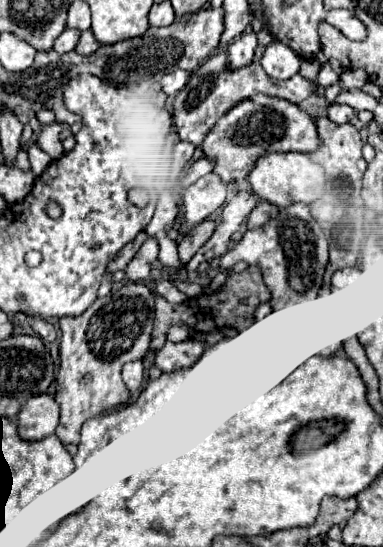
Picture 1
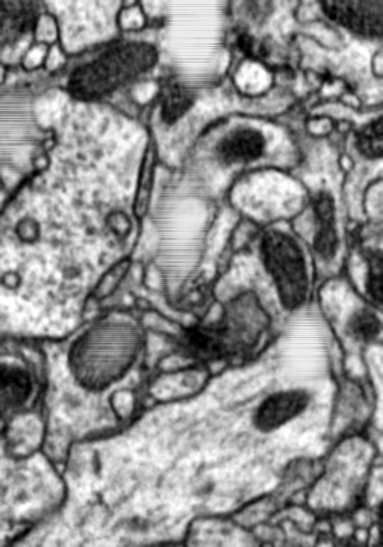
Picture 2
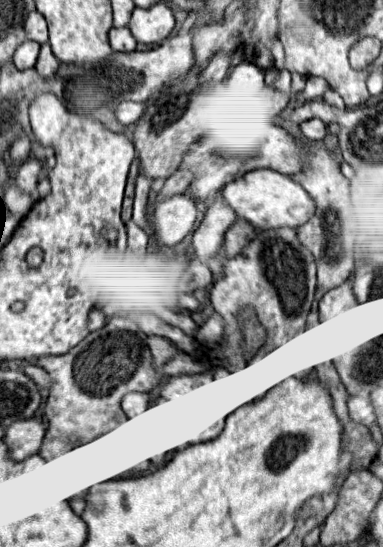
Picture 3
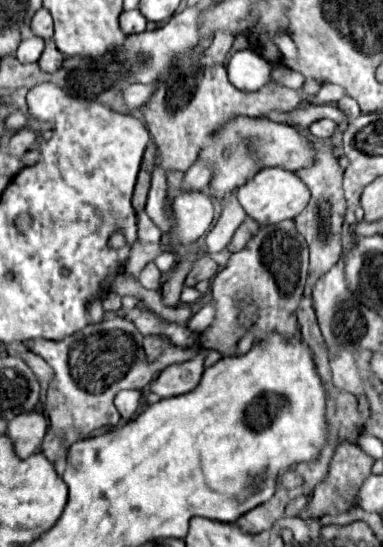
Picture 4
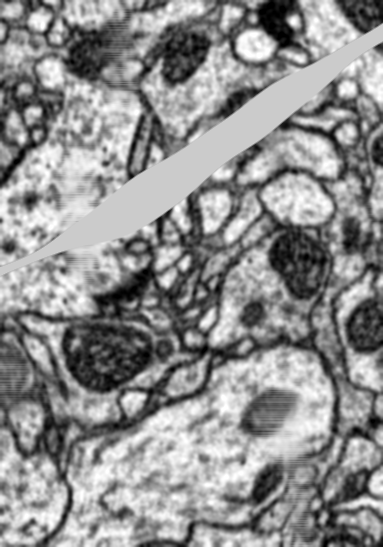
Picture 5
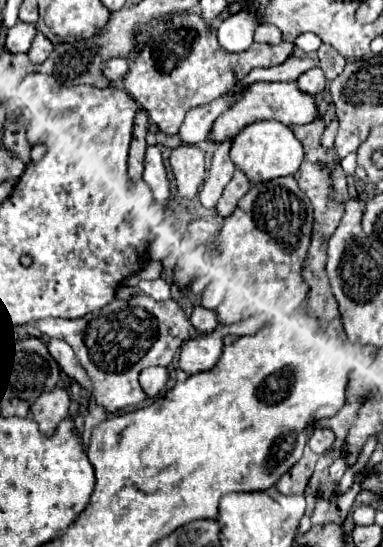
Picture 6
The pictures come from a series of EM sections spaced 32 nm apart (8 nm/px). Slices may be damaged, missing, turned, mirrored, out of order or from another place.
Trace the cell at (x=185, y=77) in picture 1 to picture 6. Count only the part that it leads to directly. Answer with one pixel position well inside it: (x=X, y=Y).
(x=116, y=70)

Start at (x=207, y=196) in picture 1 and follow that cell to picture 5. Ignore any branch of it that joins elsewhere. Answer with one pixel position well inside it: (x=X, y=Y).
(x=215, y=204)

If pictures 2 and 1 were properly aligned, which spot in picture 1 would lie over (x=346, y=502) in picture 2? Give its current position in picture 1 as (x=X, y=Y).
(x=382, y=538)

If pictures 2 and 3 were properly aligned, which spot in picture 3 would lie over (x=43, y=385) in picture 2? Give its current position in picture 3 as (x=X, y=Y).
(x=44, y=397)

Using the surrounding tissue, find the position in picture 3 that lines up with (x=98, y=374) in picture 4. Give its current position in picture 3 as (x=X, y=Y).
(x=103, y=376)

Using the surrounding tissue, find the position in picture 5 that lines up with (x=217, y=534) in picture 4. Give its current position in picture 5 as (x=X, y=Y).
(x=226, y=540)

